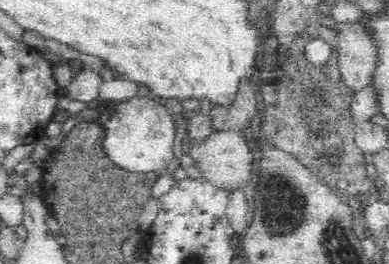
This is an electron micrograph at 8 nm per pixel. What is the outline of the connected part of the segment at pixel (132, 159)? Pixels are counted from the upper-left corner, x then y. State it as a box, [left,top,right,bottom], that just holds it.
[93,95,176,175]

